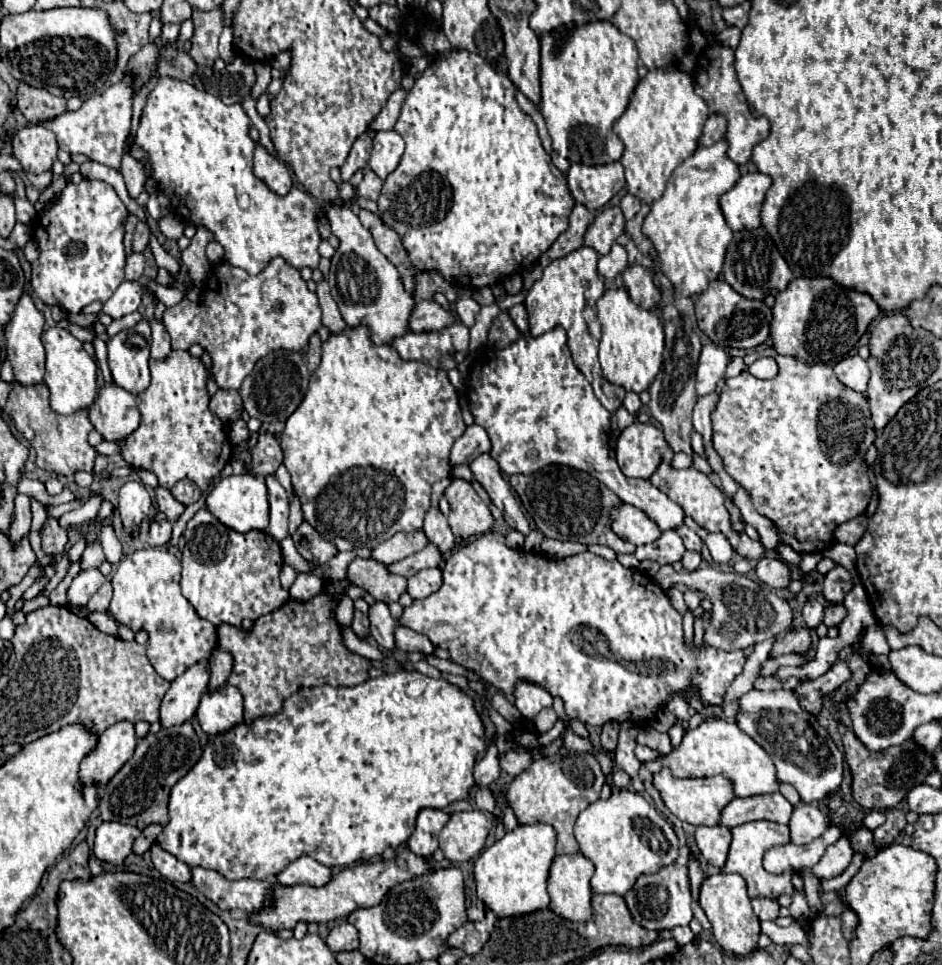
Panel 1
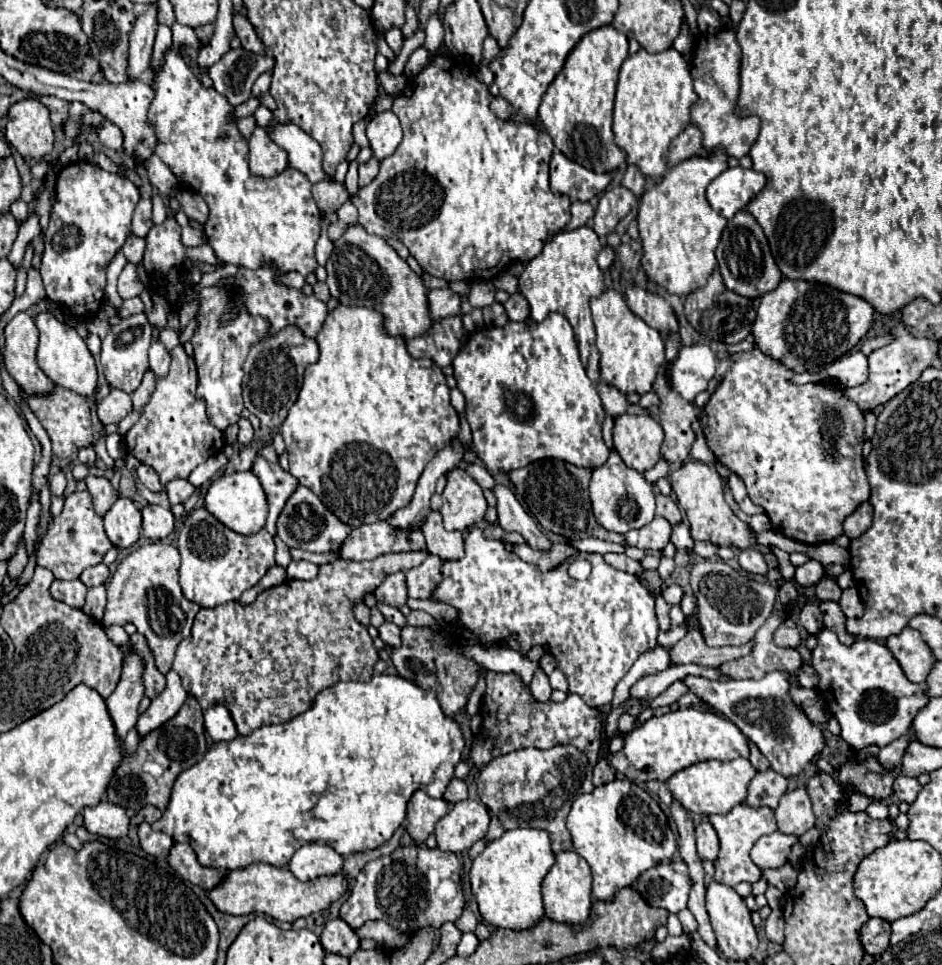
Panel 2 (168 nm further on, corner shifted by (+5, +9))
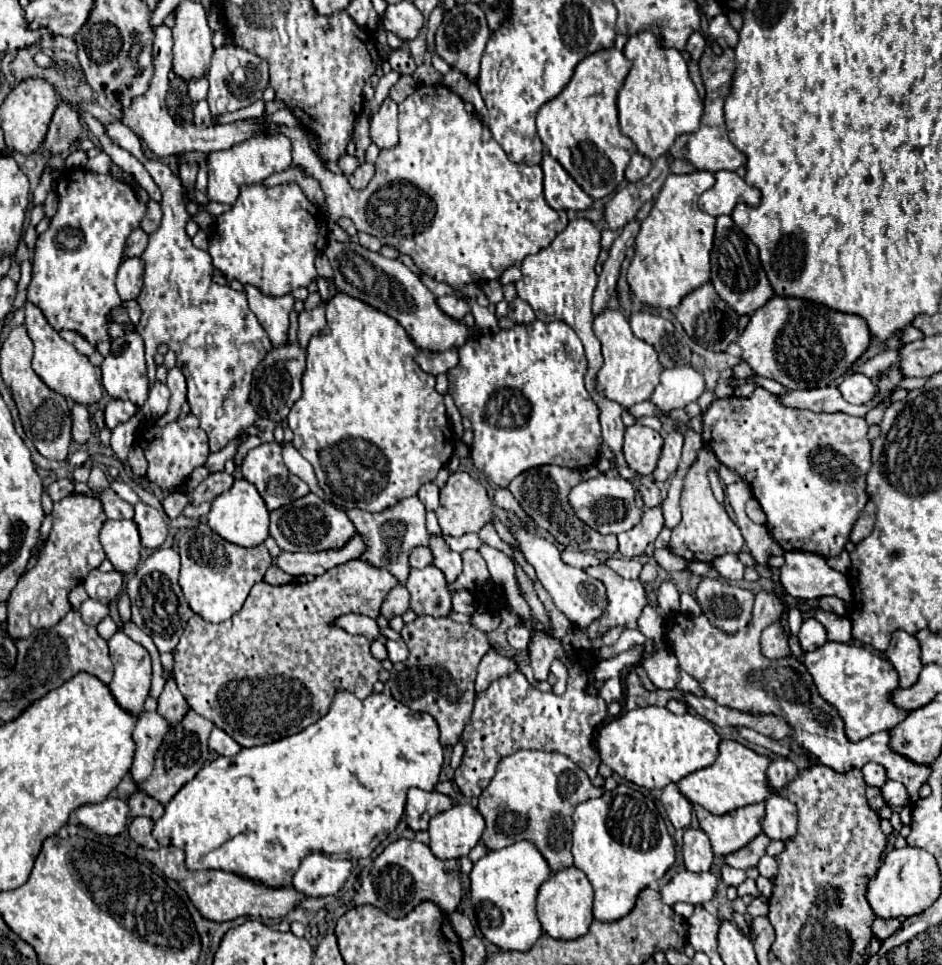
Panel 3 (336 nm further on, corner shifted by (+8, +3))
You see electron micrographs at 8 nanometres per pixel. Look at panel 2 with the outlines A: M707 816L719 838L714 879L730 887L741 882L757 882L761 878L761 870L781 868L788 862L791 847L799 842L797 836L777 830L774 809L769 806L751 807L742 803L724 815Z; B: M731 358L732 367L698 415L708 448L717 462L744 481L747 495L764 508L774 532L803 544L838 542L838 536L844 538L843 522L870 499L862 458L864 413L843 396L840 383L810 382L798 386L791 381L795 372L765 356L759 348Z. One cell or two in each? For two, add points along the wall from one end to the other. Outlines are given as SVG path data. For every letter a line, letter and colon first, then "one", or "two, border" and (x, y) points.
A: two, border (776, 828), (774, 831), (762, 835), (750, 848), (750, 859), (761, 869)
B: one

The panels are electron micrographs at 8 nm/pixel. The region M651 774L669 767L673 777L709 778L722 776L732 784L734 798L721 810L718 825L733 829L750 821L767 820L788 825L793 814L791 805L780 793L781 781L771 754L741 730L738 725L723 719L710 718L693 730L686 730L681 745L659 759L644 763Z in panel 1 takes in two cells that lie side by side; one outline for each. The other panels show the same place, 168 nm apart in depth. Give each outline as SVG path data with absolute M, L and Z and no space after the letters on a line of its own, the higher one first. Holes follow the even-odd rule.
M718 718L704 720L695 729L686 730L679 747L672 748L671 753L662 754L659 759L644 765L651 774L669 767L673 777L679 779L725 777L732 784L734 798L770 796L771 793L780 792L781 787L771 754L738 725Z
M780 792L771 793L770 796L733 798L721 810L718 825L729 830L743 823L758 820L788 825L793 809L794 805L791 805Z

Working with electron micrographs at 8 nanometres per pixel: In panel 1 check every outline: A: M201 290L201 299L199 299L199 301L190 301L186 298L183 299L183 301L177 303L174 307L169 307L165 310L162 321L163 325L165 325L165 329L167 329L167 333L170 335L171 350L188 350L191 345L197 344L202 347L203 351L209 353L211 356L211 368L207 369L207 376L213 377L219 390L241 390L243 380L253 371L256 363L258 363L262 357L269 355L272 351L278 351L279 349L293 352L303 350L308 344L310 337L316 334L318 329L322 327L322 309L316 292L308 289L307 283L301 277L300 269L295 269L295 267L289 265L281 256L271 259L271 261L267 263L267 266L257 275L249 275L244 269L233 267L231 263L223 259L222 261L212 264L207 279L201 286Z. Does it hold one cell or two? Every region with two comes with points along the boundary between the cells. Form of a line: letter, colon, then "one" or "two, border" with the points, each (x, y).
A: one

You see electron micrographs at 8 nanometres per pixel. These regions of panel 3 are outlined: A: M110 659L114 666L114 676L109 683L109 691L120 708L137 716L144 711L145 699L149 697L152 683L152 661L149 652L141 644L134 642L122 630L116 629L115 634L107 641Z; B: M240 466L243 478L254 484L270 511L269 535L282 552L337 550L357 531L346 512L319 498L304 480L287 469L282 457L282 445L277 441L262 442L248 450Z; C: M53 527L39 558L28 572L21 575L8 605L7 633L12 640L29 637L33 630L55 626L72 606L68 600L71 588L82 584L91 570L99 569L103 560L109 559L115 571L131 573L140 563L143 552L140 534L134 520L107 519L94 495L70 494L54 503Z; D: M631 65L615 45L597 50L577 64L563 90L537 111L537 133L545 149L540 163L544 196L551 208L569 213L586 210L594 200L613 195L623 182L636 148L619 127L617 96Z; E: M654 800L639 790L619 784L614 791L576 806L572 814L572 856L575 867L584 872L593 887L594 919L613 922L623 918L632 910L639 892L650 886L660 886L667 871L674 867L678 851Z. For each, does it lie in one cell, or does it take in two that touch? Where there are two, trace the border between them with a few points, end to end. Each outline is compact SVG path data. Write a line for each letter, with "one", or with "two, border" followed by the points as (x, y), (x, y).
A: one
B: two, border (310, 491), (290, 501), (270, 511)
C: two, border (108, 519), (102, 524), (99, 531), (99, 540), (106, 558)
D: two, border (545, 152), (570, 175), (594, 199)
E: one

